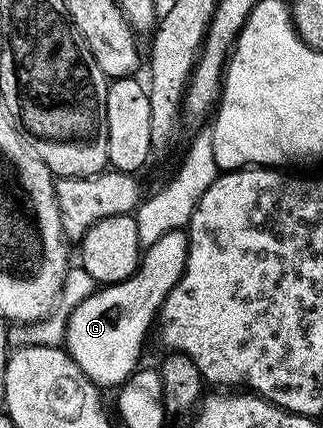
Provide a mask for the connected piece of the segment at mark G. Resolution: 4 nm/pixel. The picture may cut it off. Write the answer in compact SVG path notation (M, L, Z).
M186 229L160 234L151 244L148 250L146 247L142 251L141 265L131 277L126 278L124 282L112 282L96 289L95 293L81 300L81 304L77 304L67 315L65 349L79 365L81 372L85 372L87 379L100 388L118 388L130 374L135 373L140 365L139 357L143 354L143 341L147 338L147 329L150 326L152 329L159 310L163 307L163 301L167 299L167 293L178 284L187 267Z

